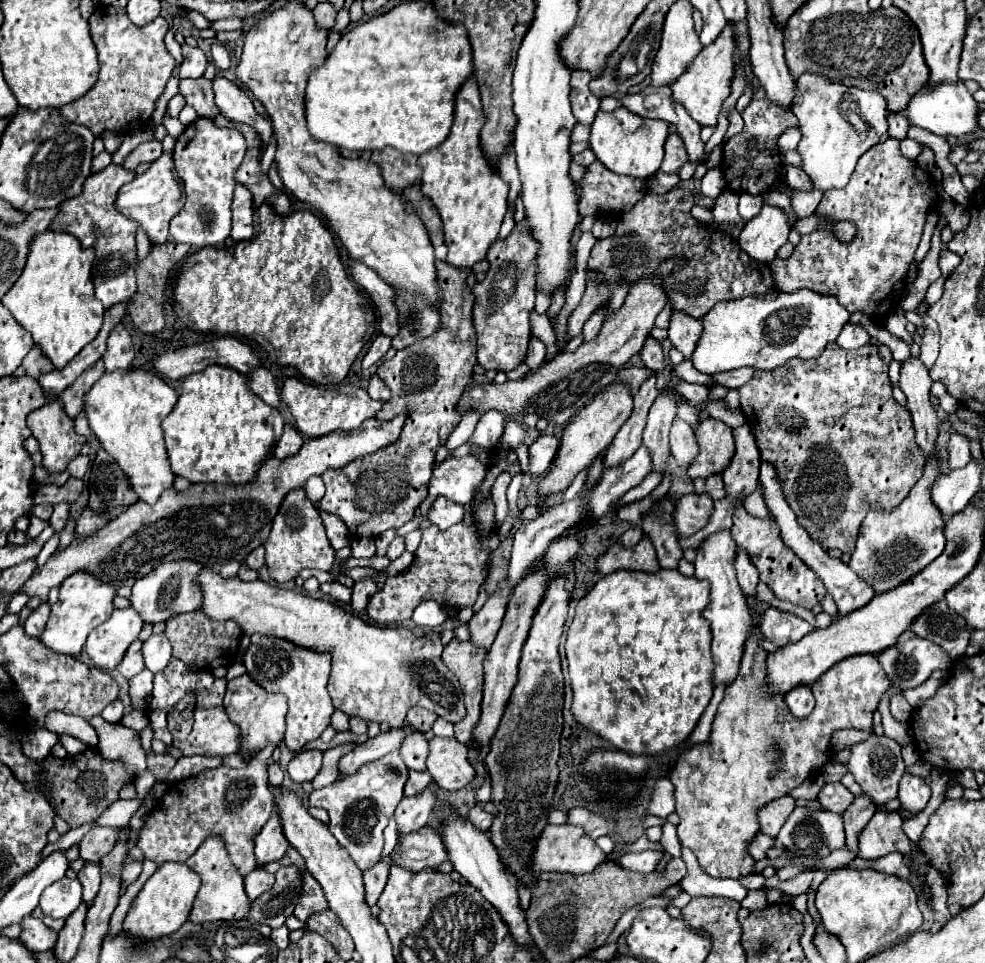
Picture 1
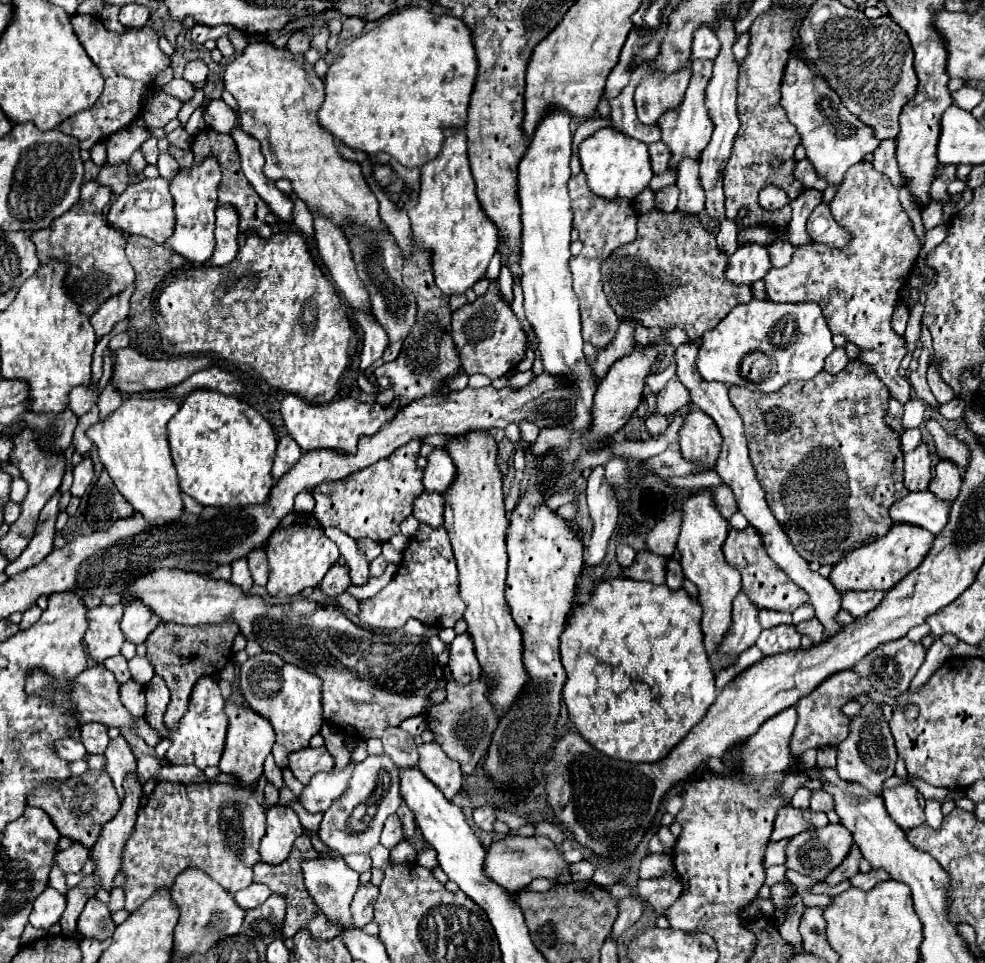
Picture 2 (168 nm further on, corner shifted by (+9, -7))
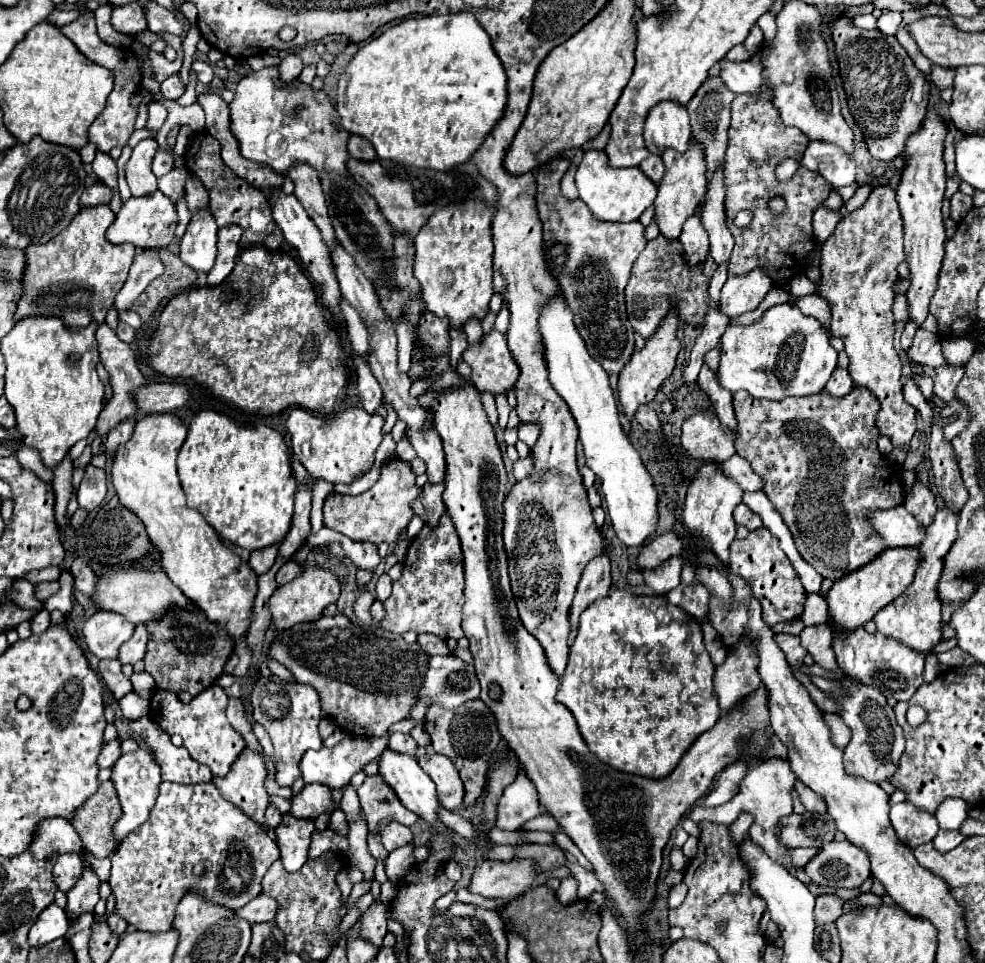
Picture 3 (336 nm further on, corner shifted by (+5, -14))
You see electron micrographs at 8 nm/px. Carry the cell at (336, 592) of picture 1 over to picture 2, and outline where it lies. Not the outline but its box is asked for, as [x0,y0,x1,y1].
[336,593,358,615]

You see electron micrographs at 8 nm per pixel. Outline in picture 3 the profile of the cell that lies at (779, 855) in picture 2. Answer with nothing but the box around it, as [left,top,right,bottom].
[792,848,818,866]

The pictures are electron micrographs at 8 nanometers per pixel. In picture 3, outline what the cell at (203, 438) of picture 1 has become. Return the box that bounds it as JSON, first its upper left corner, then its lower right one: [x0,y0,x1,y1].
[178,410,296,550]

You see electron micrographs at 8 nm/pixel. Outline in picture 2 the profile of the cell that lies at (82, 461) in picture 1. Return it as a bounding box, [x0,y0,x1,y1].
[70,457,94,497]

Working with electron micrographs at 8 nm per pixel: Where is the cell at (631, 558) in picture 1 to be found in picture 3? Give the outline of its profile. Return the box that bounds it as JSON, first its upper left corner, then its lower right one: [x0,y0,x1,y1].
[644,556,684,594]

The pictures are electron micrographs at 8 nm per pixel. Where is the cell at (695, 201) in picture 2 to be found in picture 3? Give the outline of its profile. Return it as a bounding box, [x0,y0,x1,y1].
[680,216,708,266]

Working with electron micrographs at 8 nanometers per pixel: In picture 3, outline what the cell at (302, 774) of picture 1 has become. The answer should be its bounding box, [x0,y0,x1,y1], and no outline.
[300,720,418,788]

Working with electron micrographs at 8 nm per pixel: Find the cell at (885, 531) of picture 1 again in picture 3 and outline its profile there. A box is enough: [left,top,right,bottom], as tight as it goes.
[826,548,920,632]

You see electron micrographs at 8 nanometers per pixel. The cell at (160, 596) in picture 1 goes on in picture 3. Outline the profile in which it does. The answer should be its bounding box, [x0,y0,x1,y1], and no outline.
[120,624,148,664]

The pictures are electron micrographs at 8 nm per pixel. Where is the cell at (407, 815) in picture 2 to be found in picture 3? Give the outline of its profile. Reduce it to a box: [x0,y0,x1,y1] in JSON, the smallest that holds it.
[386,844,416,882]

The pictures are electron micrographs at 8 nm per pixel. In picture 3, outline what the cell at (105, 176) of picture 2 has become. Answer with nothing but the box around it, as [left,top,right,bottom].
[80,184,112,208]

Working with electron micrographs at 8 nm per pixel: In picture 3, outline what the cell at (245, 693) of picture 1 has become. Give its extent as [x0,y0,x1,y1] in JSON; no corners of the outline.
[212,748,268,824]

